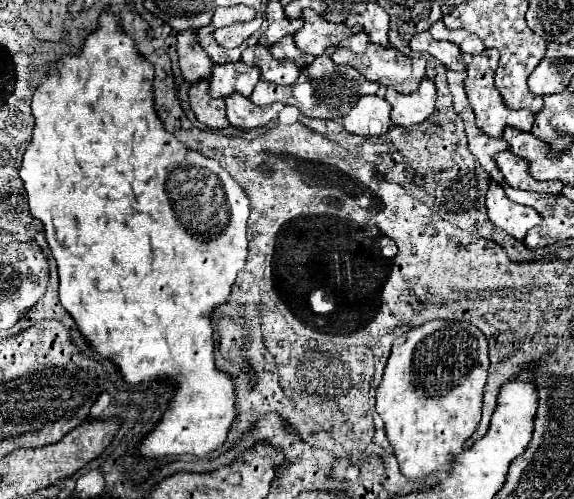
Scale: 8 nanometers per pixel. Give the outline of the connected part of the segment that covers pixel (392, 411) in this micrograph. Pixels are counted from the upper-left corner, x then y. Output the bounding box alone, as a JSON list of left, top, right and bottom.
[377,320,487,480]

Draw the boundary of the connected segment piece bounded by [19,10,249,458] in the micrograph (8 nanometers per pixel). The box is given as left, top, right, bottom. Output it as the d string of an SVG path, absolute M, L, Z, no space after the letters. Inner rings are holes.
M105 10L99 16L99 26L95 28L95 32L89 34L89 38L83 44L79 54L67 54L59 62L53 62L53 66L47 70L45 82L35 90L35 94L31 98L31 112L35 118L33 138L23 154L19 176L21 176L25 192L27 192L29 210L35 218L39 218L43 222L47 242L53 250L53 258L57 260L59 280L61 280L61 284L59 284L61 304L75 318L75 322L77 322L81 334L87 338L87 342L99 354L111 358L129 384L139 384L143 380L153 380L153 378L171 378L177 382L175 398L171 400L167 412L163 414L163 418L155 426L155 430L141 442L139 454L145 458L159 458L159 456L167 456L167 454L205 456L205 454L217 450L227 440L227 432L229 432L231 424L235 422L237 410L235 410L233 382L225 372L219 372L215 366L211 312L215 310L215 306L227 302L227 298L231 294L231 286L233 286L237 274L245 266L245 258L247 258L245 224L249 218L247 194L229 176L229 172L219 166L219 162L187 148L171 132L165 130L163 120L155 114L155 106L153 106L153 66L139 54L135 40L125 34L125 30L119 26L119 18L113 16L109 10Z

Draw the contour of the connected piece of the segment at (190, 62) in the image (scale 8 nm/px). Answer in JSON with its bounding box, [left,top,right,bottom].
[177,30,213,82]

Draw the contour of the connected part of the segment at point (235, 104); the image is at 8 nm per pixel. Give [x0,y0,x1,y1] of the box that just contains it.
[225,94,283,130]

